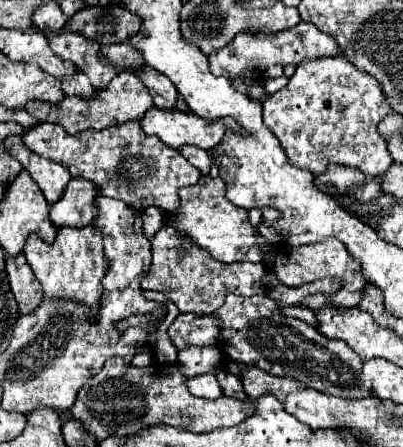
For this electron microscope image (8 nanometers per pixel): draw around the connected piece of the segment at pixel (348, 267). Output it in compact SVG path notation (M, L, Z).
M326 239L316 245L280 249L274 259L274 273L284 285L290 285L290 287L296 287L296 285L302 285L302 283L308 283L314 279L324 279L324 277L342 277L344 287L334 295L334 299L328 301L328 299L324 299L324 295L312 295L302 303L304 307L308 307L312 311L318 311L318 309L326 307L328 303L334 307L356 307L364 295L364 287L368 285L364 275L360 275L360 261L352 259L352 255L348 255L346 247L338 239Z

